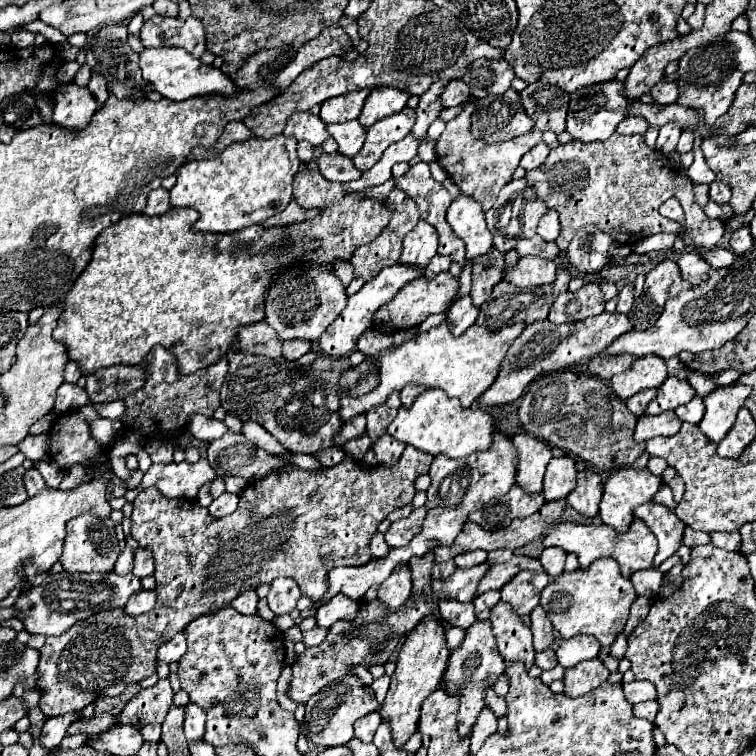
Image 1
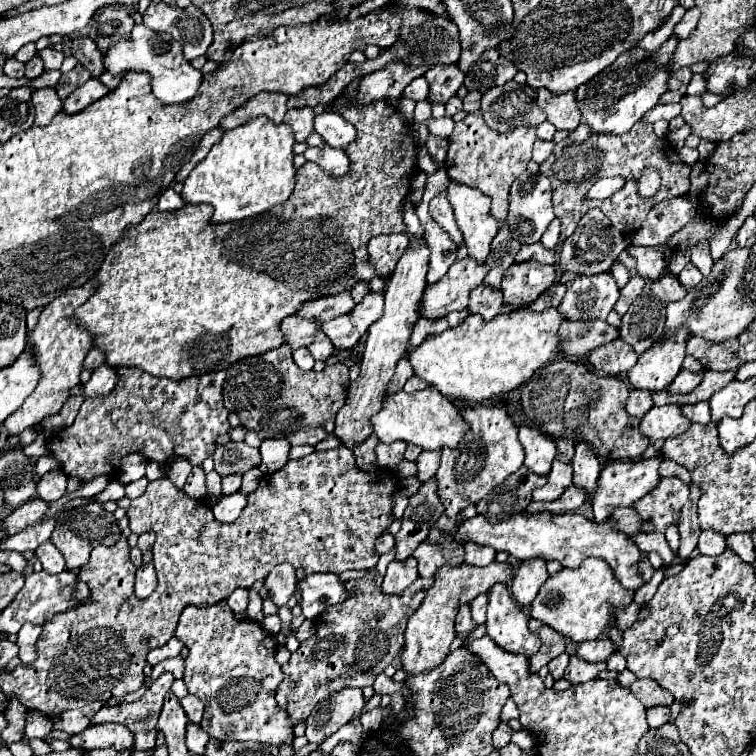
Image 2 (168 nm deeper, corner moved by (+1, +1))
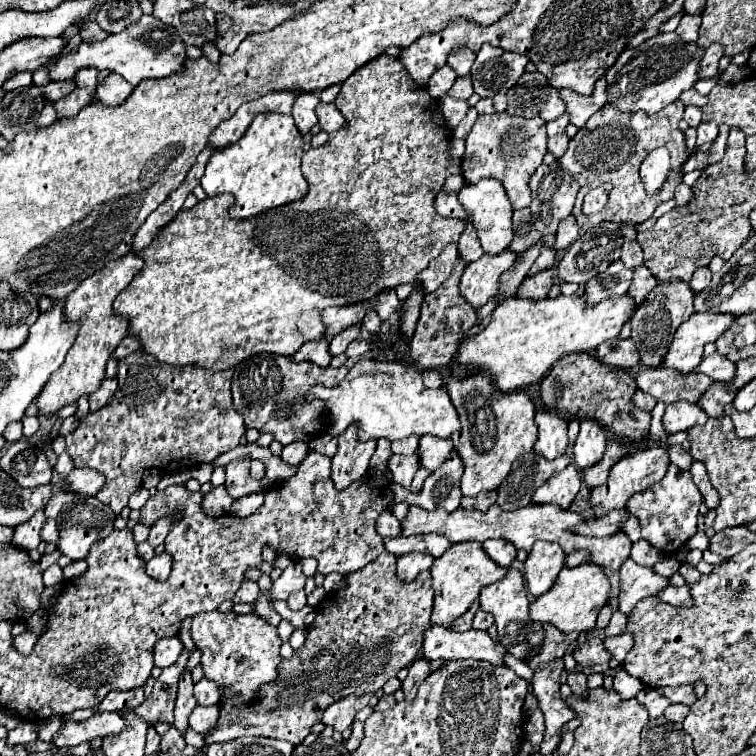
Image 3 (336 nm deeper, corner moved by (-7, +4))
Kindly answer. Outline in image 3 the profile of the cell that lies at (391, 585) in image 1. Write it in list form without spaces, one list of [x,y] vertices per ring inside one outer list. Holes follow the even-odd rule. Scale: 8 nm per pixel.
[[[411,553],[411,555],[403,555],[397,559],[397,577],[403,581],[403,583],[411,583],[415,581],[415,577],[421,573],[421,571],[427,571],[433,563],[433,557],[427,553]]]

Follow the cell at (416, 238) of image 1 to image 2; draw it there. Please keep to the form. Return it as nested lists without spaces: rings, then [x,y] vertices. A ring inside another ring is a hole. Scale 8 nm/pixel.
[[[427,246],[407,248],[405,254],[401,256],[401,260],[397,262],[393,276],[387,280],[385,308],[383,308],[381,318],[369,328],[369,338],[367,338],[365,354],[363,354],[363,362],[361,362],[361,374],[355,382],[351,382],[345,406],[337,412],[337,420],[335,420],[333,434],[341,440],[343,446],[347,446],[351,450],[357,444],[365,442],[367,436],[373,434],[371,416],[377,414],[379,408],[383,406],[387,384],[395,372],[397,360],[409,348],[409,336],[413,332],[415,322],[421,318],[419,308],[421,308],[423,290],[427,288],[427,282],[425,282],[427,268],[429,268],[429,248]]]

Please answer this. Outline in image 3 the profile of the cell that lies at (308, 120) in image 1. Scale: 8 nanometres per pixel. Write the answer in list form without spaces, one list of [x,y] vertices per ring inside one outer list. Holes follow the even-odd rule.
[[[301,93],[295,99],[295,103],[293,103],[293,119],[295,119],[295,125],[301,131],[301,135],[309,133],[311,127],[317,125],[317,115],[315,115],[317,105],[319,105],[317,93]]]

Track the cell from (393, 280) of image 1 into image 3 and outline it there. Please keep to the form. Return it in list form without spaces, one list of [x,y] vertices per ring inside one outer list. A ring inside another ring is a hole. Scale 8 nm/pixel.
[[[357,323],[357,325],[347,327],[347,329],[341,331],[339,335],[335,335],[335,337],[329,341],[329,353],[331,353],[331,355],[339,355],[339,353],[343,353],[343,351],[347,349],[347,345],[349,345],[353,339],[357,339],[359,331],[361,331],[361,325]]]

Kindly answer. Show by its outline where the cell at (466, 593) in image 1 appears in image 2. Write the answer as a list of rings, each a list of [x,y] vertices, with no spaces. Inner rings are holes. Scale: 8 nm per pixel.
[[[377,568],[361,580],[347,582],[347,600],[329,606],[315,620],[315,634],[301,642],[289,662],[281,666],[283,682],[275,690],[275,700],[291,718],[291,726],[307,720],[311,710],[329,694],[343,688],[373,686],[375,678],[399,656],[405,646],[405,626],[409,616],[423,602],[423,594],[433,586],[433,578],[419,578],[401,596],[383,594],[381,586],[373,584]]]

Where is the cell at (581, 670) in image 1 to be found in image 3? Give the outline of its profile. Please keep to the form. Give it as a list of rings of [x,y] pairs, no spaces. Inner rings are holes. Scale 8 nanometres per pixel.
[[[589,637],[581,647],[575,649],[575,661],[581,667],[607,665],[611,661],[611,655],[605,651],[603,641],[599,637]]]

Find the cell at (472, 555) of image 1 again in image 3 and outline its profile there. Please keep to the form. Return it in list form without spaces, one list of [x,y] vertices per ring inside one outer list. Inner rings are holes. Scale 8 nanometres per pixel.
[[[487,539],[483,543],[483,551],[501,567],[509,567],[517,555],[517,549],[505,539]]]

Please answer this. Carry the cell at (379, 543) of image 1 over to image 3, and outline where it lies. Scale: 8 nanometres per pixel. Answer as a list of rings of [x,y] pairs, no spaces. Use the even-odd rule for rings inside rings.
[[[385,511],[379,519],[377,519],[377,533],[383,539],[397,539],[401,535],[401,523],[393,517],[391,511]]]

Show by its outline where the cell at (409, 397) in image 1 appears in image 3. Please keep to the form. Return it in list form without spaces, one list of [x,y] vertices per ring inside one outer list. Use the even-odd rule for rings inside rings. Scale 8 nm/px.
[[[429,369],[429,371],[423,371],[423,383],[425,383],[425,387],[437,389],[443,385],[443,377],[437,369]]]

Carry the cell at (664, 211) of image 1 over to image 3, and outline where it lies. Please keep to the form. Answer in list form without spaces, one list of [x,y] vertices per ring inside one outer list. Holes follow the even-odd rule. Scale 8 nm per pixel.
[[[681,183],[681,185],[675,189],[675,201],[677,201],[677,207],[685,207],[685,205],[689,203],[691,197],[693,197],[691,187],[687,187],[687,185]]]

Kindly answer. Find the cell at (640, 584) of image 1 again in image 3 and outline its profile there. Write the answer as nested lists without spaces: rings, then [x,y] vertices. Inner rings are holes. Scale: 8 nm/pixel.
[[[645,539],[633,543],[631,549],[631,559],[643,567],[653,567],[657,561],[663,559],[663,553],[657,547],[651,547],[651,543],[647,543]]]

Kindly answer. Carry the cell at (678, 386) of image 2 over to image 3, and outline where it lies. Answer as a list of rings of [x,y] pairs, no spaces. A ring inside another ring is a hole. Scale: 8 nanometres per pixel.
[[[713,353],[709,357],[705,357],[699,367],[697,367],[699,373],[703,375],[709,375],[711,379],[715,381],[729,381],[733,379],[733,371],[735,371],[735,363],[731,363],[727,357],[719,355],[719,353]]]

